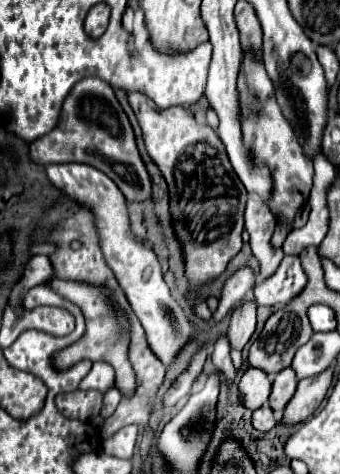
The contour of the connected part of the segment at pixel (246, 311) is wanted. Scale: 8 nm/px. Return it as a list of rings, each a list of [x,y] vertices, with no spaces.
[[[247,301],[231,317],[231,325],[227,331],[227,339],[229,339],[231,349],[243,351],[243,347],[251,339],[253,331],[255,331],[255,303]]]

